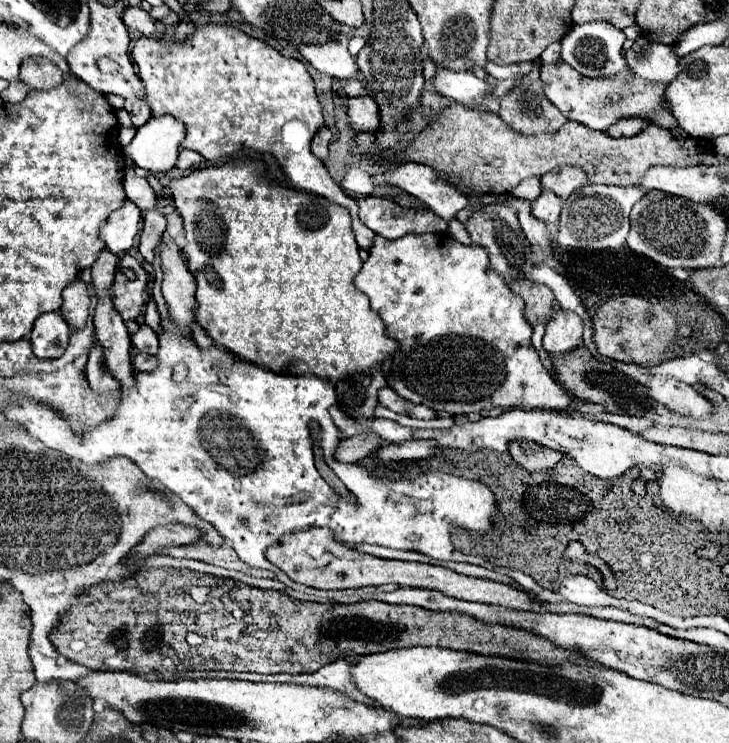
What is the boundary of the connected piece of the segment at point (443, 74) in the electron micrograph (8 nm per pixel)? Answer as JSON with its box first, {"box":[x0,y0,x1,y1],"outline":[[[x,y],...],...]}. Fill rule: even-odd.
{"box":[434,67,490,105],"outline":[[[438,67],[434,73],[434,89],[448,99],[454,99],[456,103],[470,105],[476,101],[482,101],[490,93],[490,85],[478,77],[474,77],[470,71],[450,71],[446,67]]]}

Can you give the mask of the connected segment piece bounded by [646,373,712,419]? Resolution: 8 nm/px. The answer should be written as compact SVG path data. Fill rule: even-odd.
M648 373L646 389L652 401L658 401L678 413L690 413L698 419L712 415L712 405L708 403L708 399L678 379Z

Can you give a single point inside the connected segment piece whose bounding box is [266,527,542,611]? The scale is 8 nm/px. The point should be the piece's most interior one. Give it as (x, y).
(313, 557)

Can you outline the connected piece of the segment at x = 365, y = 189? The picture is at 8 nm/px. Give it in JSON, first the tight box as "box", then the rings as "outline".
{"box":[342,167,378,197],"outline":[[[350,167],[342,179],[342,189],[350,197],[366,197],[366,195],[374,195],[378,185],[374,183],[370,173],[366,173],[358,167]]]}

